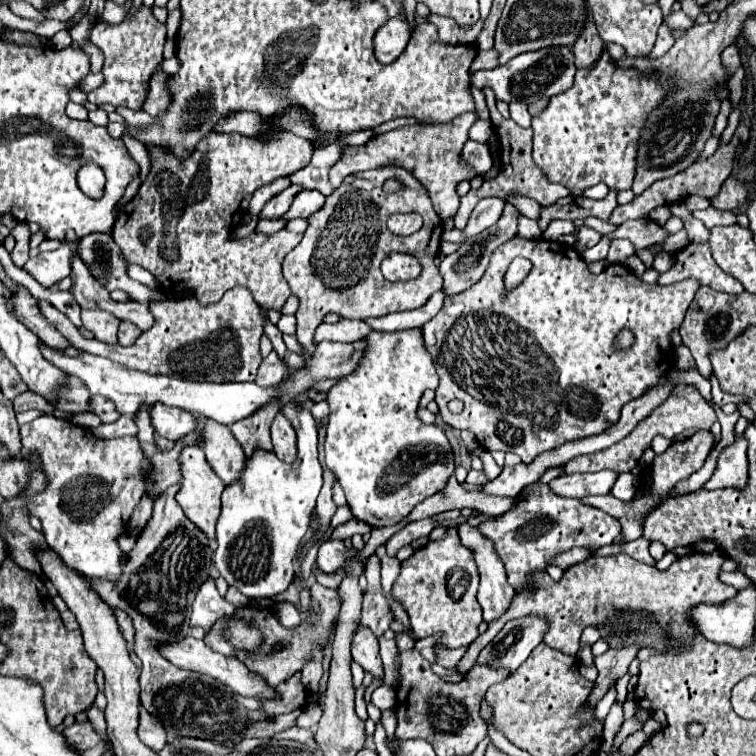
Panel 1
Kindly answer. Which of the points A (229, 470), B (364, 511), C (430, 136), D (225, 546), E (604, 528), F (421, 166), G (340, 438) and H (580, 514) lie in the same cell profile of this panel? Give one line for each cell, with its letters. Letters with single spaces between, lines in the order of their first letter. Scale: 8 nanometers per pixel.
A
B G
C F
D
E H

